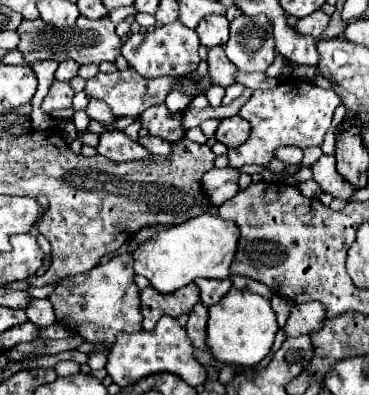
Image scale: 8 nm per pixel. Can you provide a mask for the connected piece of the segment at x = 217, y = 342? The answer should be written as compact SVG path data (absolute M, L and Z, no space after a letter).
M231 290L221 302L209 308L207 322L207 348L211 356L221 364L255 366L259 364L273 346L279 326L271 310L269 300L247 290Z

